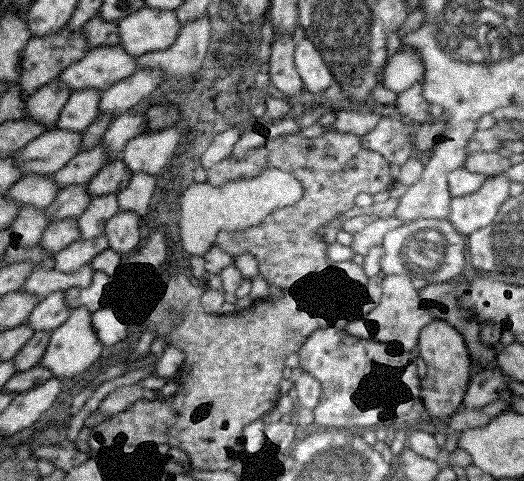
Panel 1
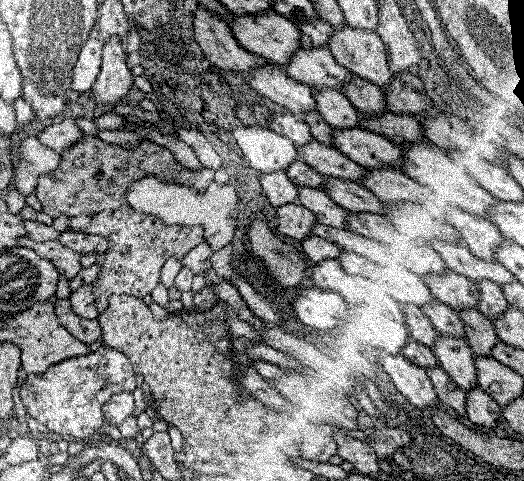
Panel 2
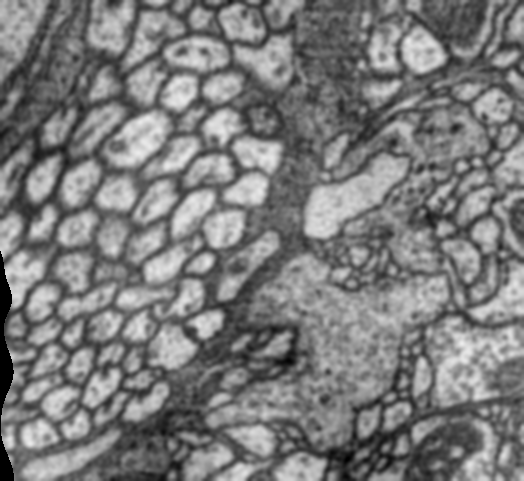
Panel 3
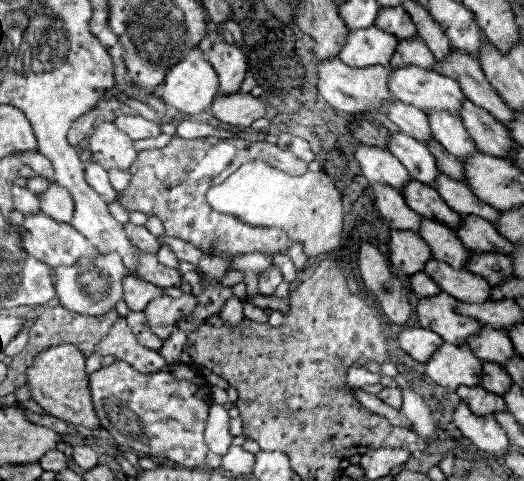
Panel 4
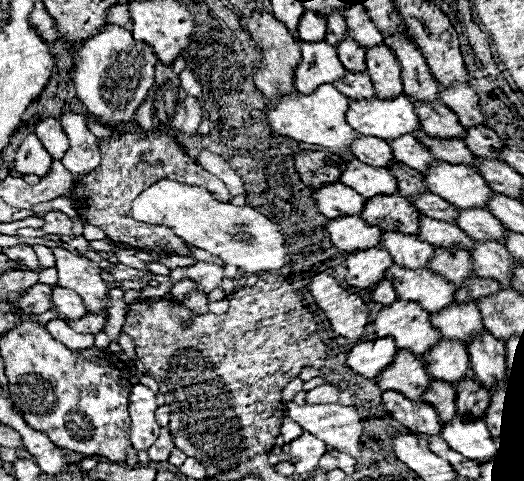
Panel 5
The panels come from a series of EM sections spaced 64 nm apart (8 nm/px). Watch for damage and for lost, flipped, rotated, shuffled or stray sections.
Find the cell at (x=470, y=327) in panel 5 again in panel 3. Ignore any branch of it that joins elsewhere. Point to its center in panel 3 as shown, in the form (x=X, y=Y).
(x=131, y=299)

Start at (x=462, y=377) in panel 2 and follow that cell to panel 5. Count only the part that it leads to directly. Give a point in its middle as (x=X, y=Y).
(x=469, y=436)

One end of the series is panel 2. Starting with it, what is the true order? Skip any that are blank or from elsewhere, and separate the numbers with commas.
2, 1, 3, 4, 5

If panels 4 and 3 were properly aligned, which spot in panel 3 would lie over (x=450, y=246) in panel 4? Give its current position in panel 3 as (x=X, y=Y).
(x=175, y=222)

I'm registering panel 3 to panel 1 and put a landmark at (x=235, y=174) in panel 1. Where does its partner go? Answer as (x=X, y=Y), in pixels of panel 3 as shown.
(x=358, y=171)

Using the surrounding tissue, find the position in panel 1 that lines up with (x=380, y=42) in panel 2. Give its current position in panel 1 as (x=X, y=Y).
(x=31, y=43)

